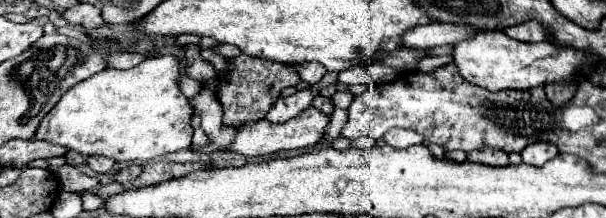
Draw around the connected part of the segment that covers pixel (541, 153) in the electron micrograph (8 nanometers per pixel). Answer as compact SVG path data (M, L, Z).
M536 142L536 144L530 144L526 146L520 156L526 164L532 164L532 166L542 166L546 164L548 160L552 160L554 156L558 154L558 148L552 146L550 142Z

